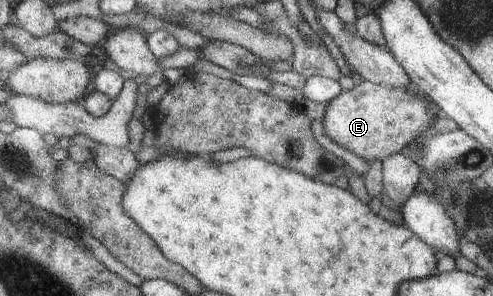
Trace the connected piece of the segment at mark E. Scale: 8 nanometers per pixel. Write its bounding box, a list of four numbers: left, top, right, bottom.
[321,80,435,161]

